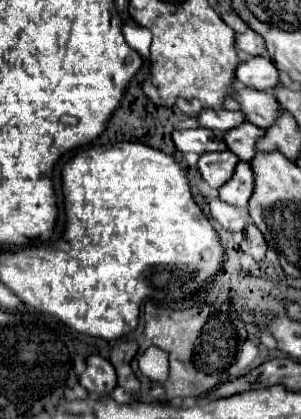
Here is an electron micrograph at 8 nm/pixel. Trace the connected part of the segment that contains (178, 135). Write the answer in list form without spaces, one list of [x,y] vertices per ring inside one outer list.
[[[190,128],[190,130],[174,130],[172,140],[176,150],[180,152],[214,152],[214,150],[226,150],[226,144],[222,140],[222,132],[212,132],[208,128]]]

